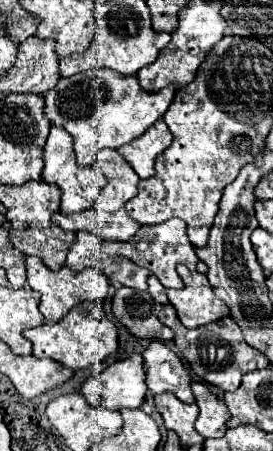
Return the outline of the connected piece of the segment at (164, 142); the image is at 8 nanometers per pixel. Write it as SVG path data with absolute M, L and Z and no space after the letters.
M162 120L154 122L142 136L118 148L118 152L130 162L134 172L146 180L154 176L154 160L156 156L172 144L170 130Z

